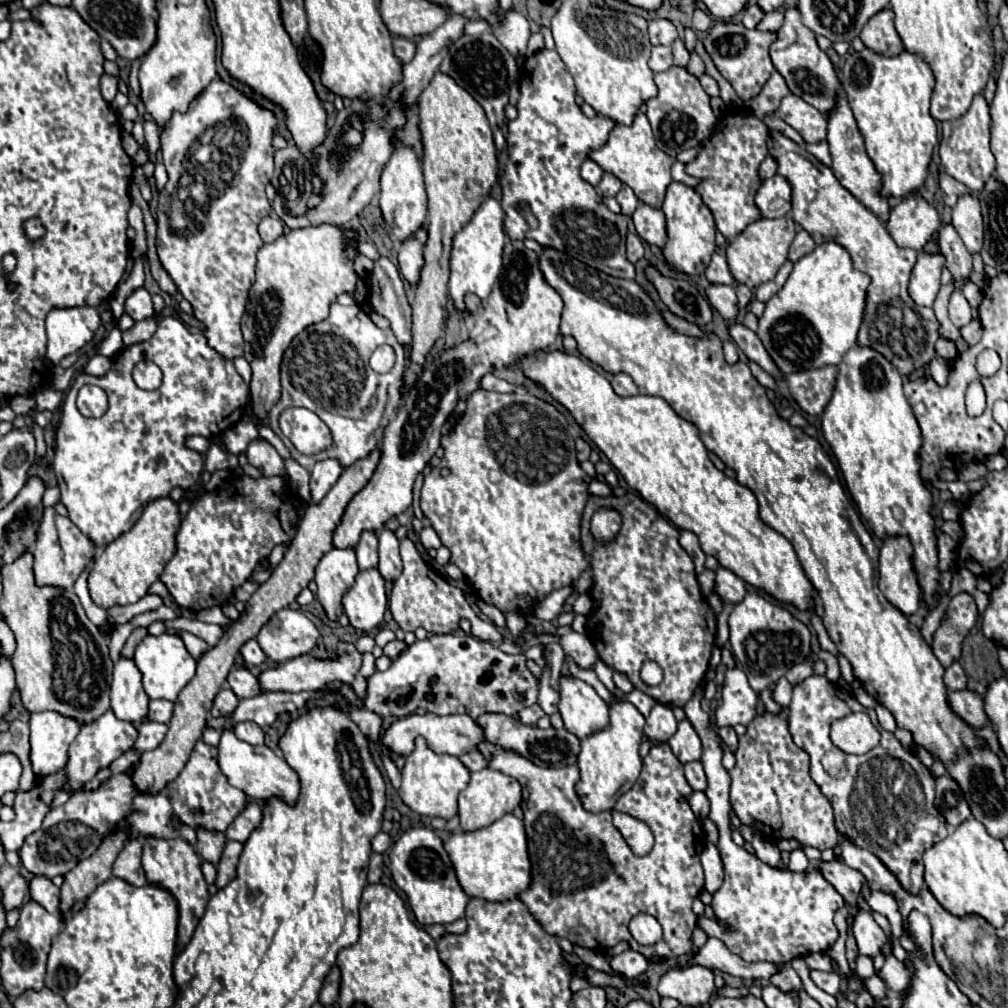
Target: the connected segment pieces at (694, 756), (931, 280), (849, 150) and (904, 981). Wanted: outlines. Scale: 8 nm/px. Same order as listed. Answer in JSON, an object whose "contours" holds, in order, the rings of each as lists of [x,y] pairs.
{"contours":[[[[687,719],[679,723],[677,733],[667,743],[669,743],[673,755],[681,763],[689,763],[689,761],[699,761],[701,759],[701,741],[699,741],[699,735],[695,733],[693,725]]],[[[925,253],[917,255],[917,263],[911,271],[909,293],[917,305],[931,307],[937,291],[941,287],[941,269],[945,265],[945,257],[941,253]]],[[[843,83],[837,95],[837,103],[833,107],[833,115],[829,115],[829,127],[827,127],[827,143],[829,143],[829,151],[833,157],[833,173],[839,179],[839,183],[851,191],[867,209],[871,209],[879,219],[887,221],[889,217],[889,205],[887,199],[881,197],[881,175],[877,173],[877,169],[873,167],[869,155],[865,153],[865,145],[861,139],[861,131],[853,119],[853,111],[847,103],[847,95],[843,91]]],[[[885,945],[885,955],[887,955],[887,961],[883,965],[883,969],[879,971],[879,977],[883,979],[883,983],[897,991],[899,995],[905,995],[905,987],[909,987],[909,967],[905,967],[905,963],[897,961],[891,953],[891,947]]]]}

